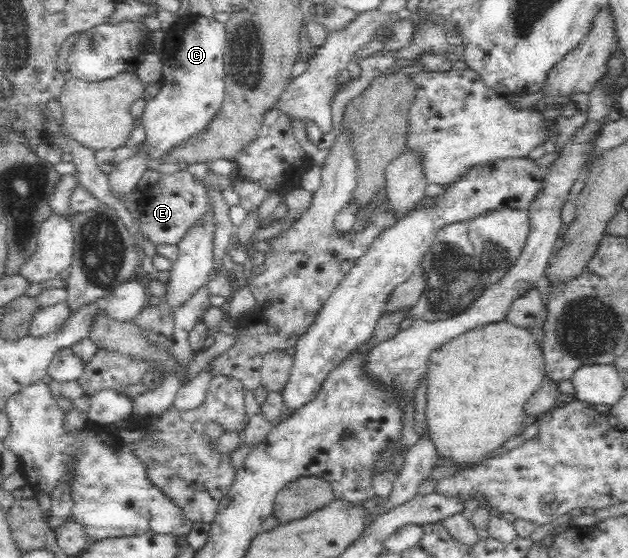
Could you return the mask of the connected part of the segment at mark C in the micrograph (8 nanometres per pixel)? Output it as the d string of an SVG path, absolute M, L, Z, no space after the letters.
M186 16L174 23L165 33L164 54L162 54L162 76L158 81L160 90L154 99L148 100L144 113L138 122L144 126L146 139L137 145L114 150L95 150L98 168L108 174L121 160L146 155L150 159L160 160L172 149L181 147L192 136L198 136L218 115L224 102L226 31L224 23L213 17Z

